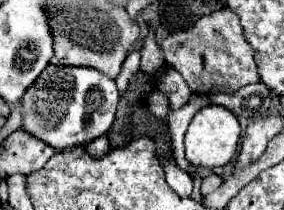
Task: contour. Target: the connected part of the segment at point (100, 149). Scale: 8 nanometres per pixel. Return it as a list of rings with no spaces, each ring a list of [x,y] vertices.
[[[106,135],[101,136],[87,143],[84,148],[90,155],[94,156],[94,158],[101,158],[108,153],[110,149],[108,137]]]

